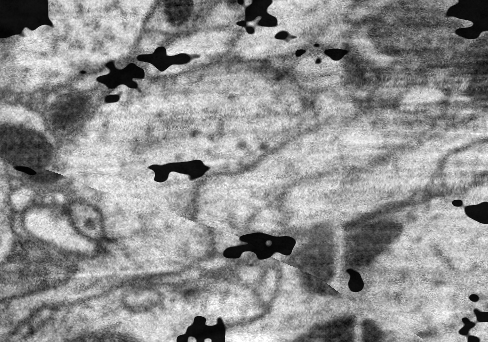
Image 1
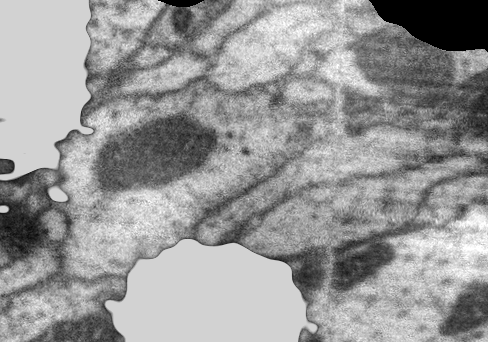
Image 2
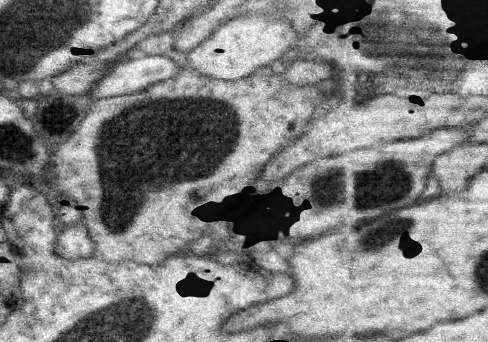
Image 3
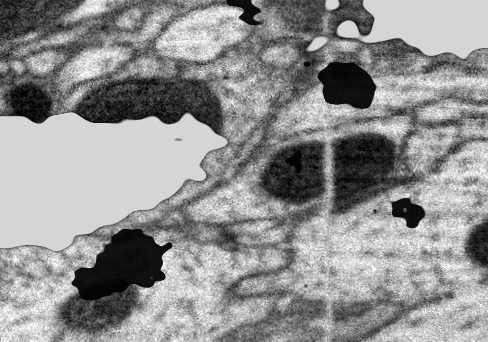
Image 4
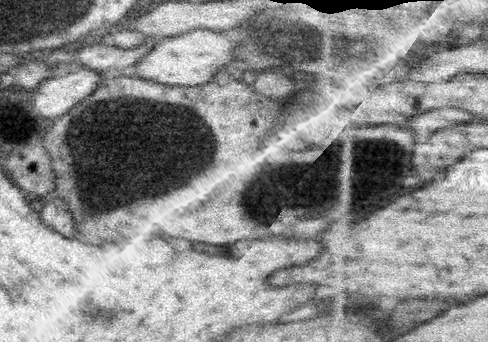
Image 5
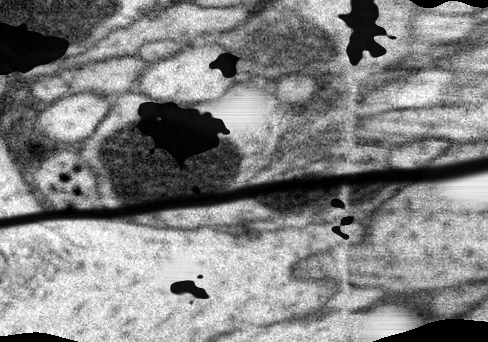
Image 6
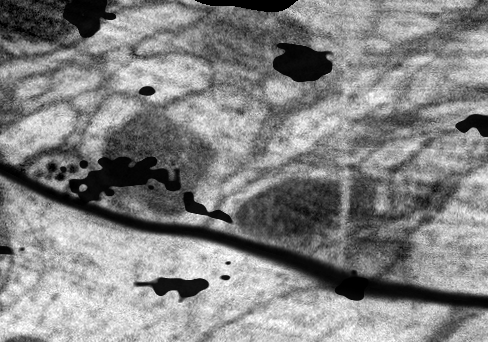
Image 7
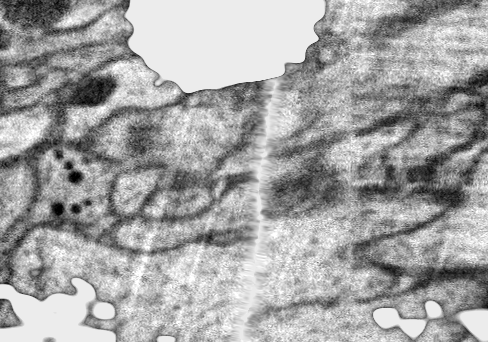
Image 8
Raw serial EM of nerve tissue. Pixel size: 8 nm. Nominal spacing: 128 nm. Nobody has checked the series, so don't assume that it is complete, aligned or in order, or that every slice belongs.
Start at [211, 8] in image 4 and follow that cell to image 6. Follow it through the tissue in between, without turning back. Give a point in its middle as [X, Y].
[196, 74]

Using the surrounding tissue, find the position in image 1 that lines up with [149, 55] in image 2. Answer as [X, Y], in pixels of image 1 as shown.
[148, 39]

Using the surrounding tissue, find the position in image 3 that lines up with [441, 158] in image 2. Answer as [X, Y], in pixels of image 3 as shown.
[454, 130]

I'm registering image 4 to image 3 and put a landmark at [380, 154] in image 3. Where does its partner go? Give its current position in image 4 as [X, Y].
[359, 135]

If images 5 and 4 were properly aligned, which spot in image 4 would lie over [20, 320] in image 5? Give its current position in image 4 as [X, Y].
[36, 306]

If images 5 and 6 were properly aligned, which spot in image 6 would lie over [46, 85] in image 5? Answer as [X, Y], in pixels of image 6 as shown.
[73, 100]

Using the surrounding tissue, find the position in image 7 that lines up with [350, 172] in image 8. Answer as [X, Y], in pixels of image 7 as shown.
[344, 194]

